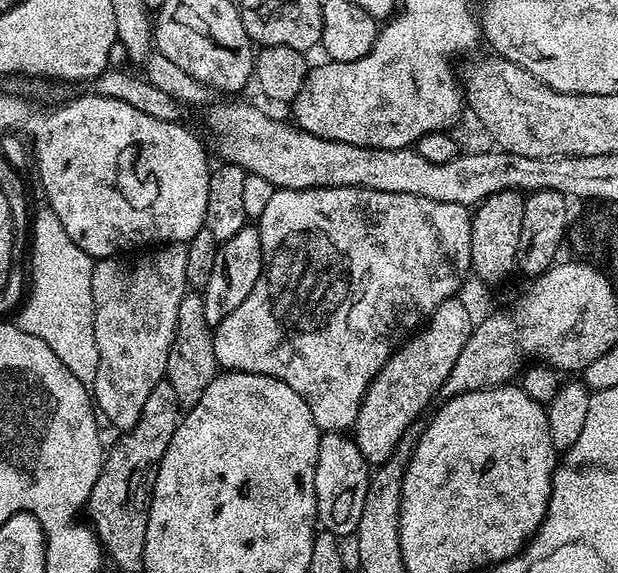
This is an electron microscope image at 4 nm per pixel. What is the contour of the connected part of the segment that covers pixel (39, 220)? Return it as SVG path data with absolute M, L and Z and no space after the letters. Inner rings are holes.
M41 206L37 212L35 209L30 224L30 291L19 309L18 327L26 334L34 334L34 338L42 338L42 342L58 354L58 362L62 362L78 382L89 386L96 381L98 374L93 263L93 257L88 256L82 246L74 246L52 208Z

